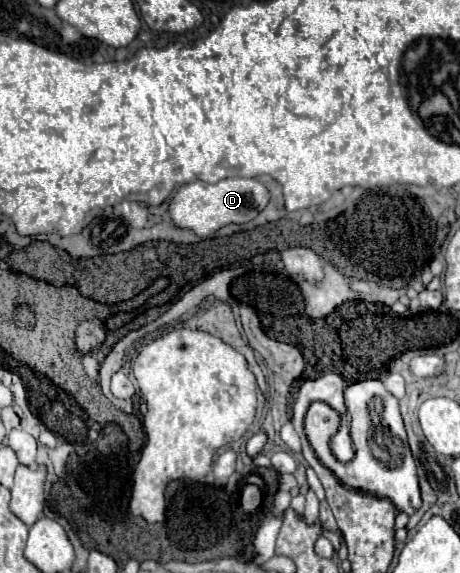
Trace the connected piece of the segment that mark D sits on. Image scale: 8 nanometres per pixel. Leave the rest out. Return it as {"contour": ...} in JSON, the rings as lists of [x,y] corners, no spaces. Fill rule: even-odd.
{"contour":[[[230,177],[214,185],[204,181],[192,181],[176,191],[170,203],[170,217],[178,227],[192,229],[198,237],[208,237],[228,223],[252,221],[268,205],[268,201],[270,201],[270,193],[258,179]]]}

